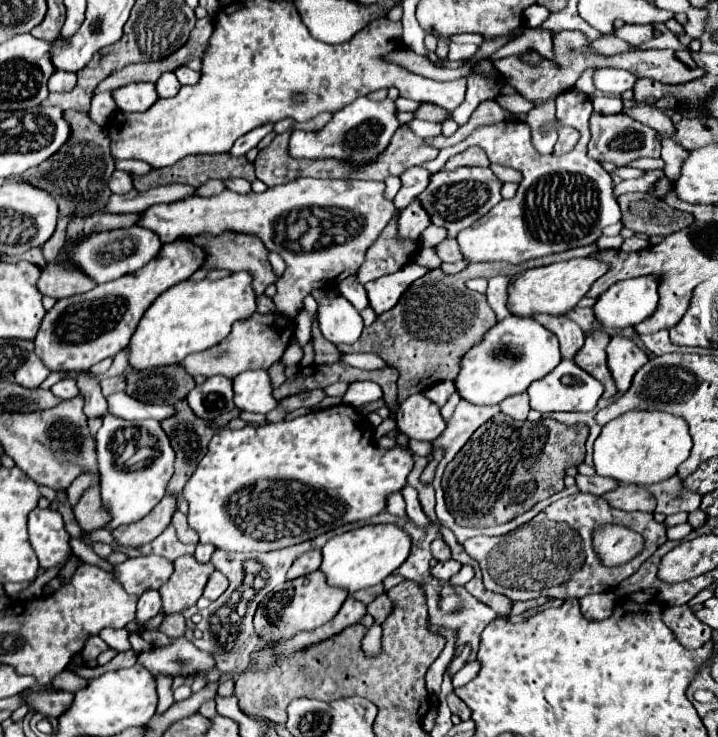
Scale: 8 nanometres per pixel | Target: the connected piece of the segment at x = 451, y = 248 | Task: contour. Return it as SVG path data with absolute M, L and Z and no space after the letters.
M446 238L442 240L438 246L434 246L438 258L442 262L458 262L460 260L460 252L458 252L458 244L454 238Z

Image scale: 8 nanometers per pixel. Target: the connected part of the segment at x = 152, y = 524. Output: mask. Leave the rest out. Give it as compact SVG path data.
M164 496L150 514L146 514L140 522L128 524L128 526L118 526L112 530L114 540L124 546L124 548L140 548L142 544L152 542L158 534L164 532L164 528L170 524L172 514L176 508L176 498L174 496Z

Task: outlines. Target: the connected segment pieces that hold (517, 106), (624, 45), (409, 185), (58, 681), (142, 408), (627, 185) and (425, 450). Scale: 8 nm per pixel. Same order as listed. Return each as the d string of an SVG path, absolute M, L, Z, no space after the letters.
M520 94L506 96L506 100L498 100L498 104L500 104L504 110L508 110L510 114L514 114L514 116L518 116L518 114L526 114L528 110L534 108L532 102L528 102L528 100L526 100L524 96L520 96Z
M604 36L594 42L594 50L602 52L602 54L620 54L620 52L628 52L630 48L632 48L632 44L628 44L626 40L618 38L618 36Z
M412 166L400 176L400 180L402 180L402 188L398 190L398 194L394 198L394 204L398 206L398 210L406 208L428 186L430 172L426 168Z
M63 670L60 674L54 677L51 681L51 686L66 690L68 692L74 693L84 687L86 687L87 679L78 676L77 674L66 670Z
M118 392L112 394L108 398L108 410L110 414L124 418L124 420L146 420L146 418L154 418L158 422L172 418L174 414L178 414L178 410L174 406L162 404L162 406L152 406L152 404L142 404L136 402L134 398L130 398L126 392Z
M650 170L650 172L646 172L642 178L636 178L636 180L622 180L618 186L614 186L614 196L620 196L620 194L624 194L624 192L646 192L648 188L650 188L650 184L654 182L654 180L658 180L660 176L664 176L662 172L658 172L658 170Z
M410 439L408 444L411 450L419 456L428 457L432 454L433 449L430 442Z

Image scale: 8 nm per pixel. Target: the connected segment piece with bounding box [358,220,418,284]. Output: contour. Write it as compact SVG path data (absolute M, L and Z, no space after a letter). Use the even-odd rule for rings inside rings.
M392 220L388 224L388 230L384 230L378 242L372 244L370 250L366 252L364 264L358 268L360 284L400 270L416 254L416 250L418 250L416 242L396 238L396 220Z

